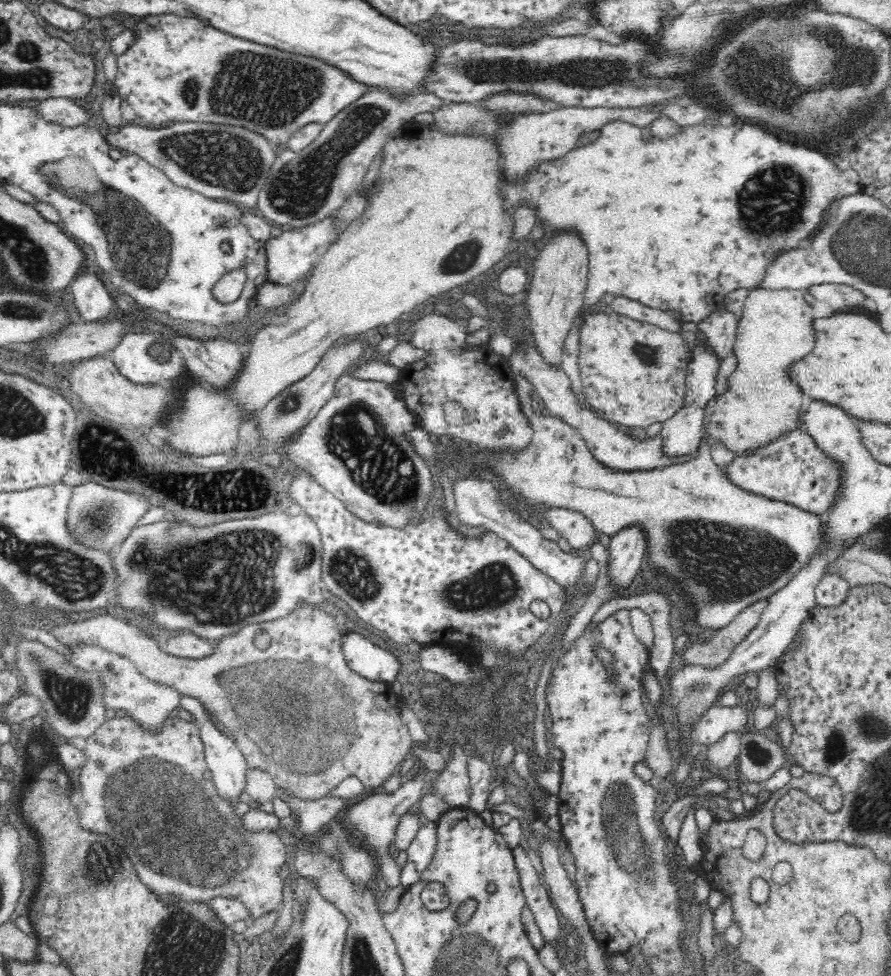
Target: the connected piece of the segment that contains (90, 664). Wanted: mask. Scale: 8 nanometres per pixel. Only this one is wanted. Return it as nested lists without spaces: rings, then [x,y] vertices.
[[[76,644],[72,647],[64,646],[61,649],[66,656],[75,660],[77,666],[91,672],[102,672],[105,675],[107,709],[130,716],[135,722],[141,722],[149,730],[158,730],[170,712],[180,705],[181,695],[174,688],[150,683],[125,657],[106,652],[100,646],[86,646],[85,644]]]

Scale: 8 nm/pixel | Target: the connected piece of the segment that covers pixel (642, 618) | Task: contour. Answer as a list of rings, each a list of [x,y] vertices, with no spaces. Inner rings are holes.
[[[640,607],[629,608],[629,619],[631,629],[633,630],[634,636],[638,639],[639,644],[645,648],[648,660],[646,660],[646,666],[642,668],[642,688],[641,691],[645,691],[645,681],[647,680],[647,674],[654,672],[652,667],[652,658],[655,651],[654,648],[654,632],[652,628],[652,619],[650,615]]]

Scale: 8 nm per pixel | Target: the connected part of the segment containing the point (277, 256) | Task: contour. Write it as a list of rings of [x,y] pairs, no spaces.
[[[330,216],[312,224],[312,226],[304,226],[302,229],[284,229],[279,237],[272,238],[264,244],[268,280],[279,285],[302,284],[318,261],[319,256],[326,253],[333,242],[339,239],[339,235],[333,232],[333,225],[334,216]]]

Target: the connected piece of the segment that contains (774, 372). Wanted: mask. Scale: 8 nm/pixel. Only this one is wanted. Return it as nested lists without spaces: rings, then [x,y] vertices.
[[[762,286],[749,289],[743,303],[742,316],[737,325],[733,351],[738,360],[738,368],[742,366],[744,370],[744,366],[748,366],[748,376],[760,376],[760,394],[752,396],[752,390],[750,390],[748,394],[740,396],[740,394],[726,391],[707,402],[703,408],[702,434],[709,448],[720,444],[722,448],[734,452],[735,456],[746,456],[770,446],[784,434],[790,434],[799,429],[798,418],[808,399],[802,392],[802,387],[792,378],[792,366],[809,356],[816,344],[814,308],[812,304],[806,302],[803,293],[801,289],[772,290]]]

